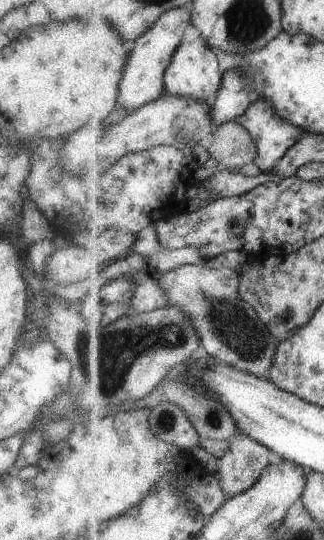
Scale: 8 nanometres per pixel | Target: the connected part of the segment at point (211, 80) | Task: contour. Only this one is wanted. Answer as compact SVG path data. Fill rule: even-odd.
M203 36L193 41L183 42L174 53L171 65L167 68L165 85L167 94L179 94L200 100L215 101L218 98L225 70L221 64L221 53L212 48Z

